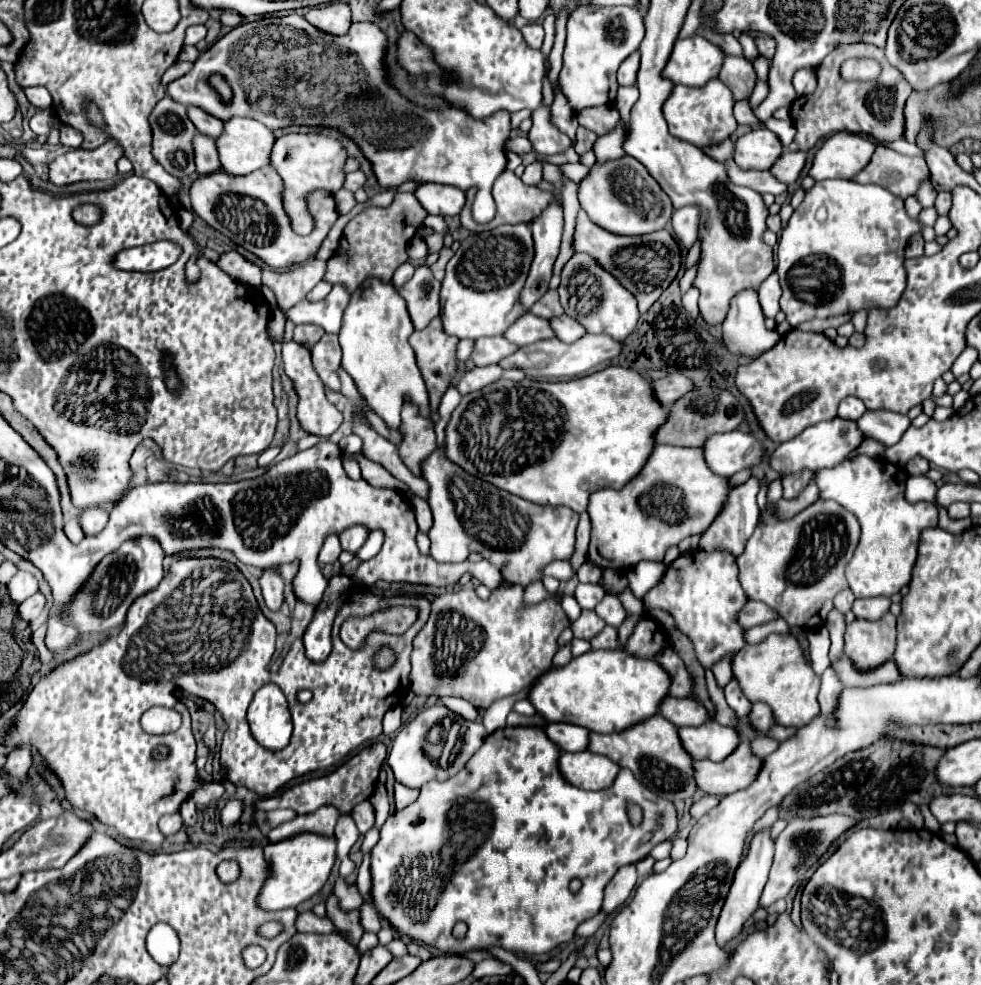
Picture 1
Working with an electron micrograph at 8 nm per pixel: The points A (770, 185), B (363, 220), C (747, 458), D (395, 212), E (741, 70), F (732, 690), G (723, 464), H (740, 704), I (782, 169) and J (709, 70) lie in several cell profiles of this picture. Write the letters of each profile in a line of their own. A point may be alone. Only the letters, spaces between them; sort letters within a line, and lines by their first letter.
A
B D
C G
E
F H
I
J

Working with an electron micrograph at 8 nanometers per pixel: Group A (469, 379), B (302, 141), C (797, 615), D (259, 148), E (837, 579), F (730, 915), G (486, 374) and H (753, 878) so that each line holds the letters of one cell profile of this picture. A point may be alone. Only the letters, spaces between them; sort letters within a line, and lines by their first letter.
A G
B
C E
D
F H

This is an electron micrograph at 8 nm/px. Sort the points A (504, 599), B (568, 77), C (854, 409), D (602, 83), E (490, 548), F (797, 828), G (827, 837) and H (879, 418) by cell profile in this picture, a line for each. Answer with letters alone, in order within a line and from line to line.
A
B D
C
E
F G
H

